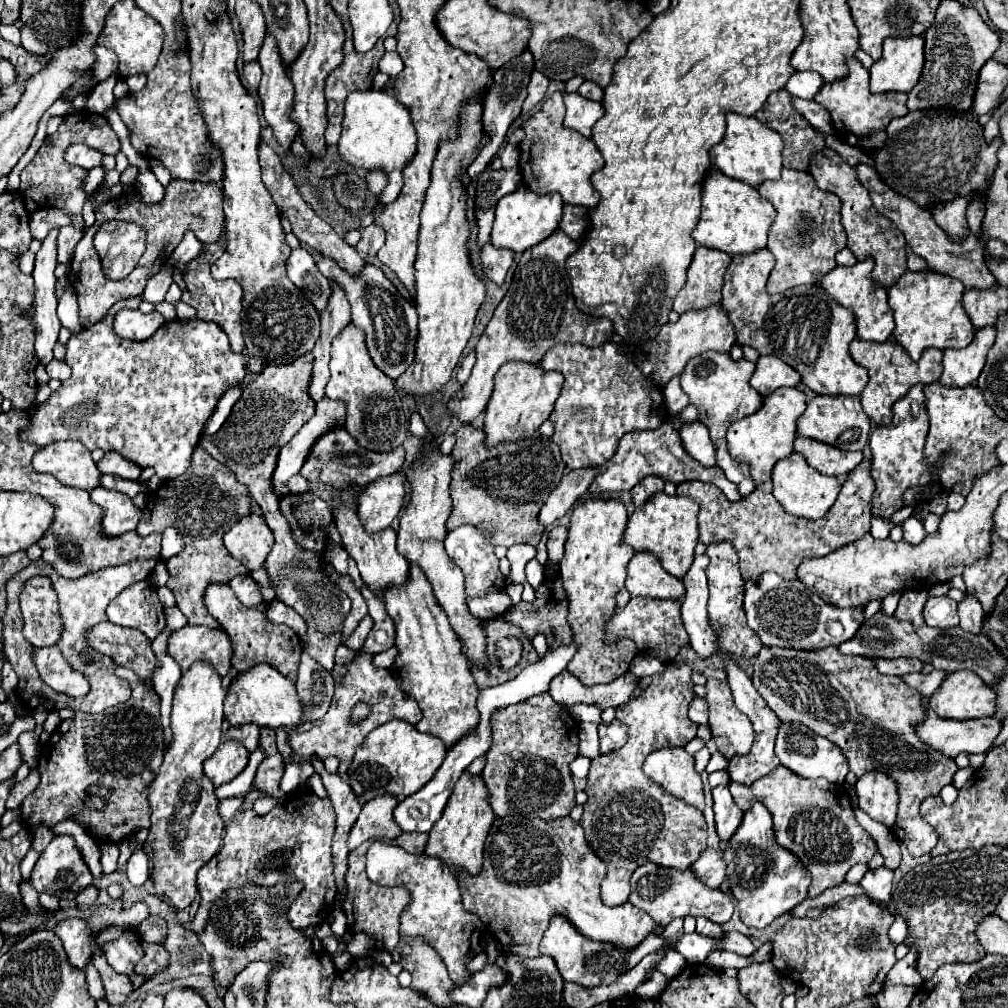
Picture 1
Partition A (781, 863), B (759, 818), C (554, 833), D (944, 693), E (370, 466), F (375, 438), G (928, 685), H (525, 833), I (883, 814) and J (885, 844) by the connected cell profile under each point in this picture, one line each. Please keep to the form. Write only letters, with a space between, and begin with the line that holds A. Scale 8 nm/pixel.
A B
C H
D
E
F
G
I
J

